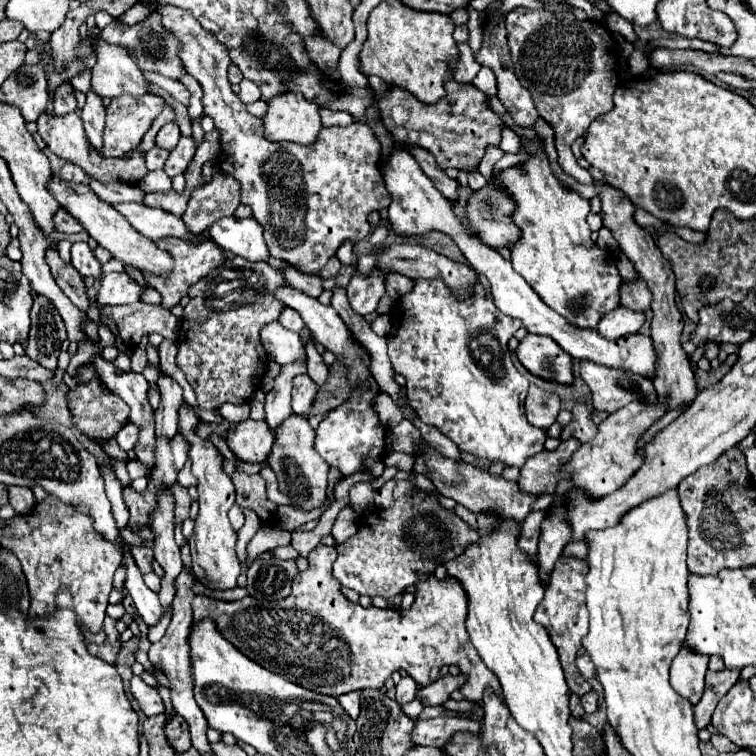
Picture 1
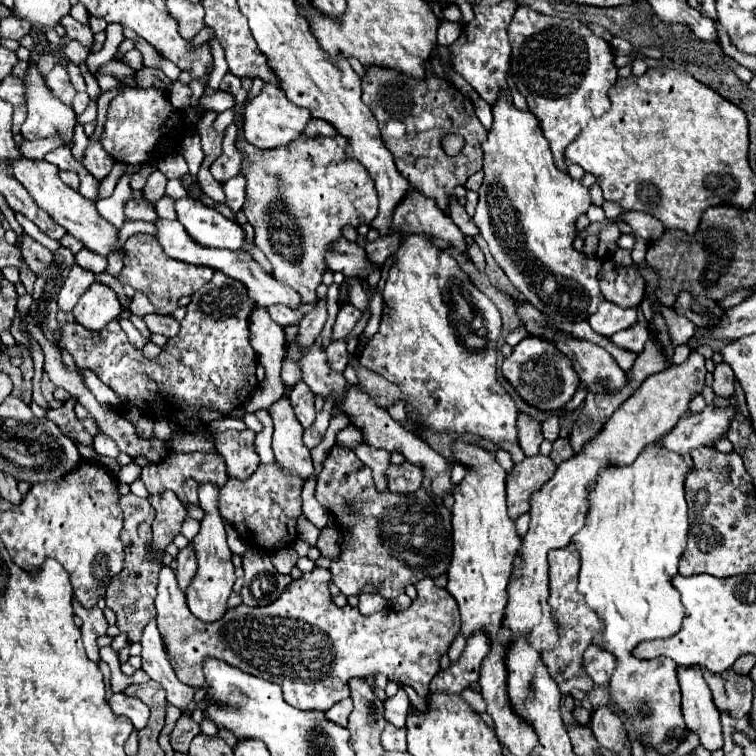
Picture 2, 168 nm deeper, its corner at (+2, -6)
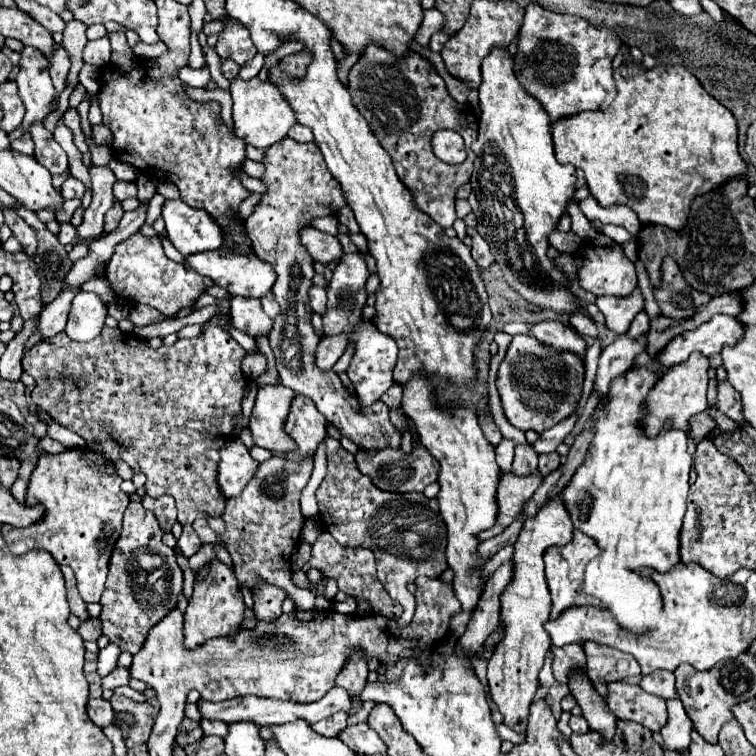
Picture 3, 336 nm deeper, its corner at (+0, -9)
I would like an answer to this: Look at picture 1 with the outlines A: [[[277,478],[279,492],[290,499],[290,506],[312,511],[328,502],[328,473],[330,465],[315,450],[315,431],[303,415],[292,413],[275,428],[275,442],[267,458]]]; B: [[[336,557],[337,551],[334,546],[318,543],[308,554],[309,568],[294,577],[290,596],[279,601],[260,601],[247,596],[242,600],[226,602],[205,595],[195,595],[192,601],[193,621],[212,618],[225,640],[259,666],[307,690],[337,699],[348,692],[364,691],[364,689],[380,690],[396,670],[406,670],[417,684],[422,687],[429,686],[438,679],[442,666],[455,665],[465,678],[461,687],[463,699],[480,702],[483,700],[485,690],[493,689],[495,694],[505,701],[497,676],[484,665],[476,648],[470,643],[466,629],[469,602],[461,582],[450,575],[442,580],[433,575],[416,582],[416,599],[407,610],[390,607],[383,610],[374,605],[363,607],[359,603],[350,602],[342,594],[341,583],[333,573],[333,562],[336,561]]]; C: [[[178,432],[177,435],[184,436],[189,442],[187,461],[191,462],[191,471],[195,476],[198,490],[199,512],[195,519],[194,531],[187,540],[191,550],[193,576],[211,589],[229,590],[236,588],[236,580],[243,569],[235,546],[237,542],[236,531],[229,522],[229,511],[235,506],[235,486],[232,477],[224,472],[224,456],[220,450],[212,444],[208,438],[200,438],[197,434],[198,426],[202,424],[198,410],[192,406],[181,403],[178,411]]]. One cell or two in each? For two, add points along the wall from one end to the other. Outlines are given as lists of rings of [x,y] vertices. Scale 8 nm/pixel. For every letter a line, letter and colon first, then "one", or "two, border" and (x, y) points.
A: one
B: one
C: one

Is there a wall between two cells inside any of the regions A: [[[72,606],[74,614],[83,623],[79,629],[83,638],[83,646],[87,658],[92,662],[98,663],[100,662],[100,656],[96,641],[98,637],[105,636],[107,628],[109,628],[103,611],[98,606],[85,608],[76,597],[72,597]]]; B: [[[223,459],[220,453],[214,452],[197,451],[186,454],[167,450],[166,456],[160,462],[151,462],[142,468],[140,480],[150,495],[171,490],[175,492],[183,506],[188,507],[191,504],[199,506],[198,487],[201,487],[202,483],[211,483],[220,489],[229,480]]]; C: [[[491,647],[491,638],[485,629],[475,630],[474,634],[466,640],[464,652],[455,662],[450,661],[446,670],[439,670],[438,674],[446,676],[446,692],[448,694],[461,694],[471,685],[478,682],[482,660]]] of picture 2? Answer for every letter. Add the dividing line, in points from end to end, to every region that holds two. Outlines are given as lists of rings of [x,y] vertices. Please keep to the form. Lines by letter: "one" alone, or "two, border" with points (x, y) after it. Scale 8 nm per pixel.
A: one
B: one
C: one

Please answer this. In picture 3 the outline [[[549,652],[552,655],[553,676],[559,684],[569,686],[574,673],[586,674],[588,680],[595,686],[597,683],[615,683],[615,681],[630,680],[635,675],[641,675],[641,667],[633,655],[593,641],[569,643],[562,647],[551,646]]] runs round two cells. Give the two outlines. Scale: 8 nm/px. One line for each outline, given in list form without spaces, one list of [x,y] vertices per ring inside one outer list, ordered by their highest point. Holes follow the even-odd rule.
[[[586,641],[584,654],[587,660],[586,677],[595,686],[597,683],[615,683],[641,675],[641,667],[637,659],[614,647]]]
[[[569,643],[566,646],[551,646],[553,676],[559,684],[569,686],[574,673],[585,674],[587,669],[583,643]]]

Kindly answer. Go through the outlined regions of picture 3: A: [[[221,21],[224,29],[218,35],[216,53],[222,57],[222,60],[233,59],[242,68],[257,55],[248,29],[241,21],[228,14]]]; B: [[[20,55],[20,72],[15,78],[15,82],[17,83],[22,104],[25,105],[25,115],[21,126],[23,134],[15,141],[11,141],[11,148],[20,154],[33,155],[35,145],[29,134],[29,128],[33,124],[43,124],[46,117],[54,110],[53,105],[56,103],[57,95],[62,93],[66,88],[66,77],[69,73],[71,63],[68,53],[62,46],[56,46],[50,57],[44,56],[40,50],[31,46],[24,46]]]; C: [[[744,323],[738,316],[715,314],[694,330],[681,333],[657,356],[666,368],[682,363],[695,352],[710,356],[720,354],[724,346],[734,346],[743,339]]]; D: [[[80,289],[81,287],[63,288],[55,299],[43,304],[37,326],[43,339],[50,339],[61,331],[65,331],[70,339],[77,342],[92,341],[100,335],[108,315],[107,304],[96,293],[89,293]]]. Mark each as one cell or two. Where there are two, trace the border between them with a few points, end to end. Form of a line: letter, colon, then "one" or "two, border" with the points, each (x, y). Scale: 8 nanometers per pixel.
A: one
B: two, border (50, 57), (48, 59), (48, 72), (52, 86), (57, 94)
C: one
D: two, border (80, 290), (71, 300), (64, 324), (65, 330)

